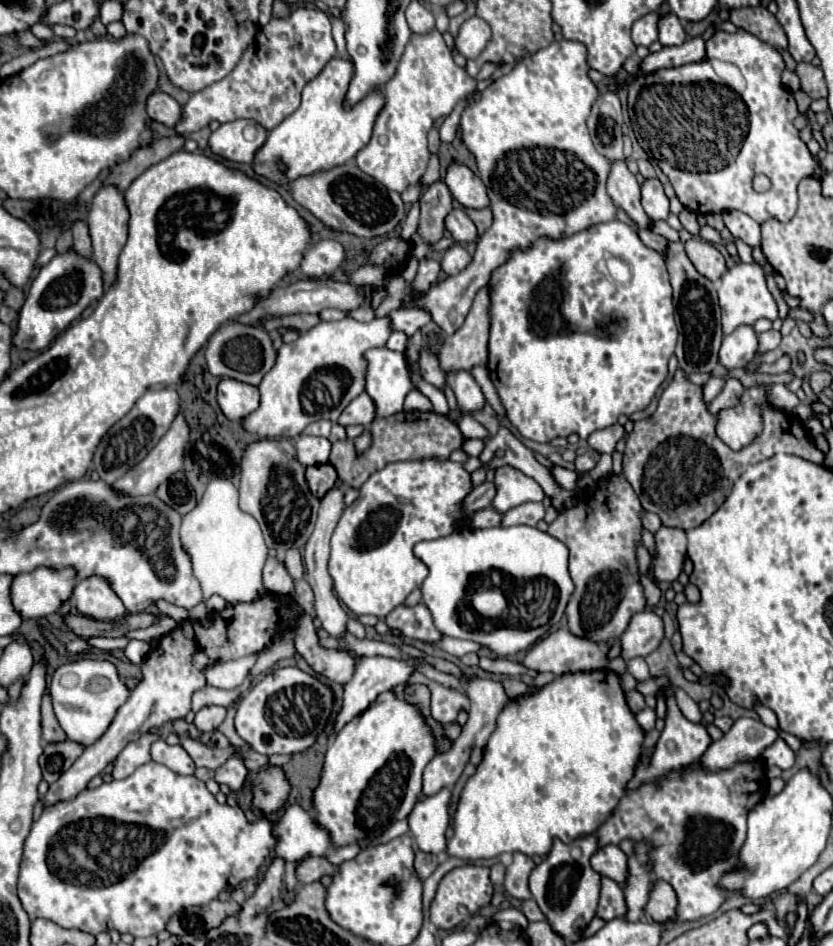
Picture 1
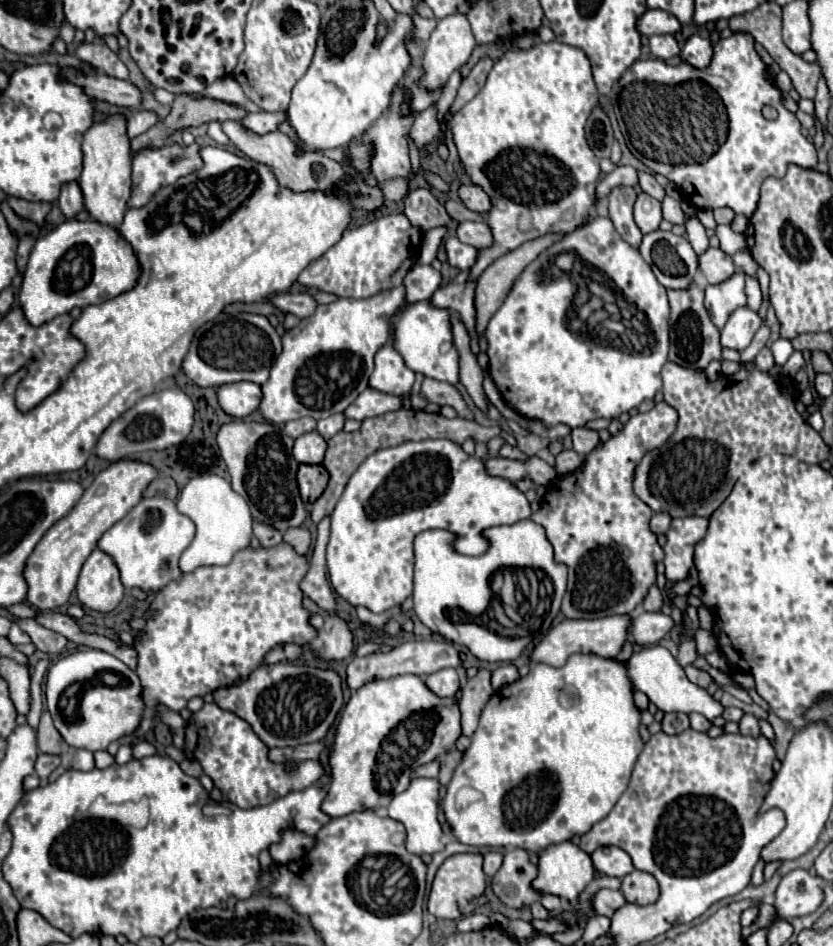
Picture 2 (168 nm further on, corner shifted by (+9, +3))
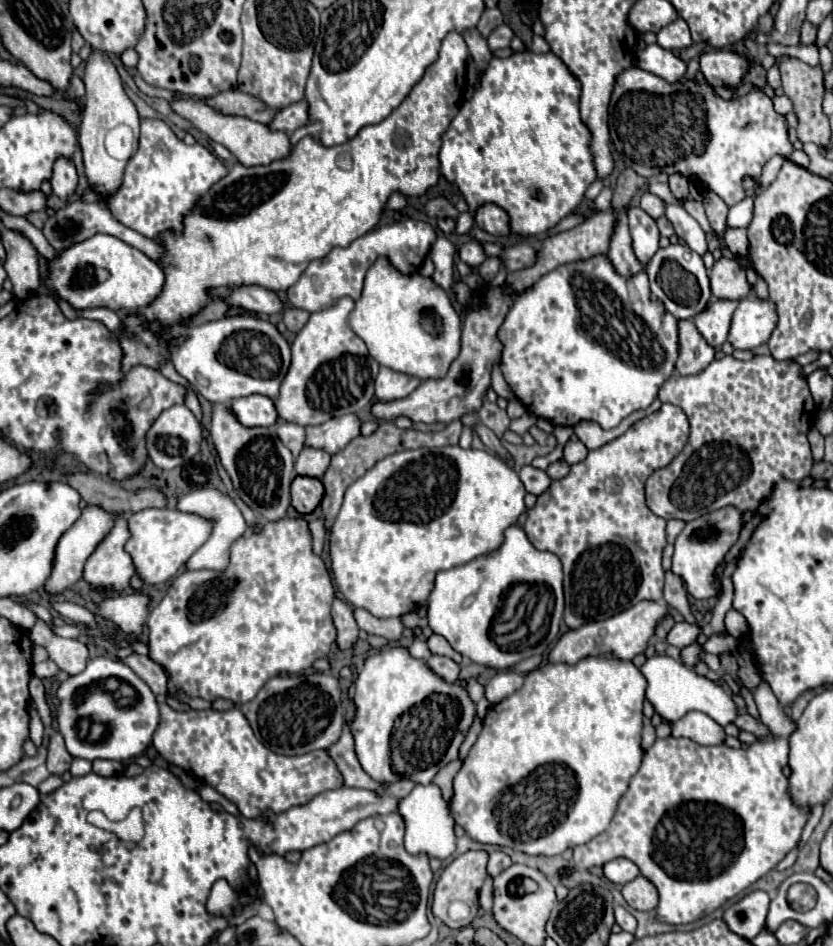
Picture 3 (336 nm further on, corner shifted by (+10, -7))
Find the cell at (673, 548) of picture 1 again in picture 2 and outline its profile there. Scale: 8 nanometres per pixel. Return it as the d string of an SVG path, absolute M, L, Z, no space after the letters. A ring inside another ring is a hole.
M682 517L672 519L670 531L666 533L664 545L664 575L668 581L682 581L692 569L694 545L704 537L708 519L704 517Z

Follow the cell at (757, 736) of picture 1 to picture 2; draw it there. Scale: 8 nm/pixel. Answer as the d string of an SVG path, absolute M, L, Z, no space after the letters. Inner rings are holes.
M744 715L740 721L740 735L748 735L748 737L754 737L758 739L760 737L760 725L758 725L758 719L752 717L752 715Z

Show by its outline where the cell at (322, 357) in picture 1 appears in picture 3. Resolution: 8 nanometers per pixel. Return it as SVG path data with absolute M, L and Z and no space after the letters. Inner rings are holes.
M343 297L333 307L311 313L307 325L297 333L291 345L293 361L275 401L281 419L303 427L321 425L337 415L357 413L371 403L379 365L369 355L367 345L349 327L347 317L353 307L353 299Z

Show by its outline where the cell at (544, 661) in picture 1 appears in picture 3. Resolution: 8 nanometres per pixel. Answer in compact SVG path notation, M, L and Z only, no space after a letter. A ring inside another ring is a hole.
M639 601L637 605L617 613L605 621L593 621L579 629L567 631L565 635L559 637L557 645L551 649L549 661L551 663L577 663L583 657L601 655L607 651L623 661L631 661L637 653L643 653L647 649L649 639L655 633L655 627L659 625L659 621L665 615L669 615L669 611L671 611L671 607L665 601Z

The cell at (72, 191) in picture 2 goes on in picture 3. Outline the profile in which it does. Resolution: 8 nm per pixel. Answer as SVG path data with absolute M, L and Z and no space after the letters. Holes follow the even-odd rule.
M59 157L53 163L53 177L51 177L51 187L53 193L61 199L67 199L75 187L77 187L77 171L75 171L75 163L67 157Z

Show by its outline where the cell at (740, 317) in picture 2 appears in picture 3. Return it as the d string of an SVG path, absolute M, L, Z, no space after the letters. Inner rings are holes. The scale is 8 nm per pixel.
M741 299L731 321L729 343L735 349L755 349L769 341L777 325L777 311L769 299Z

